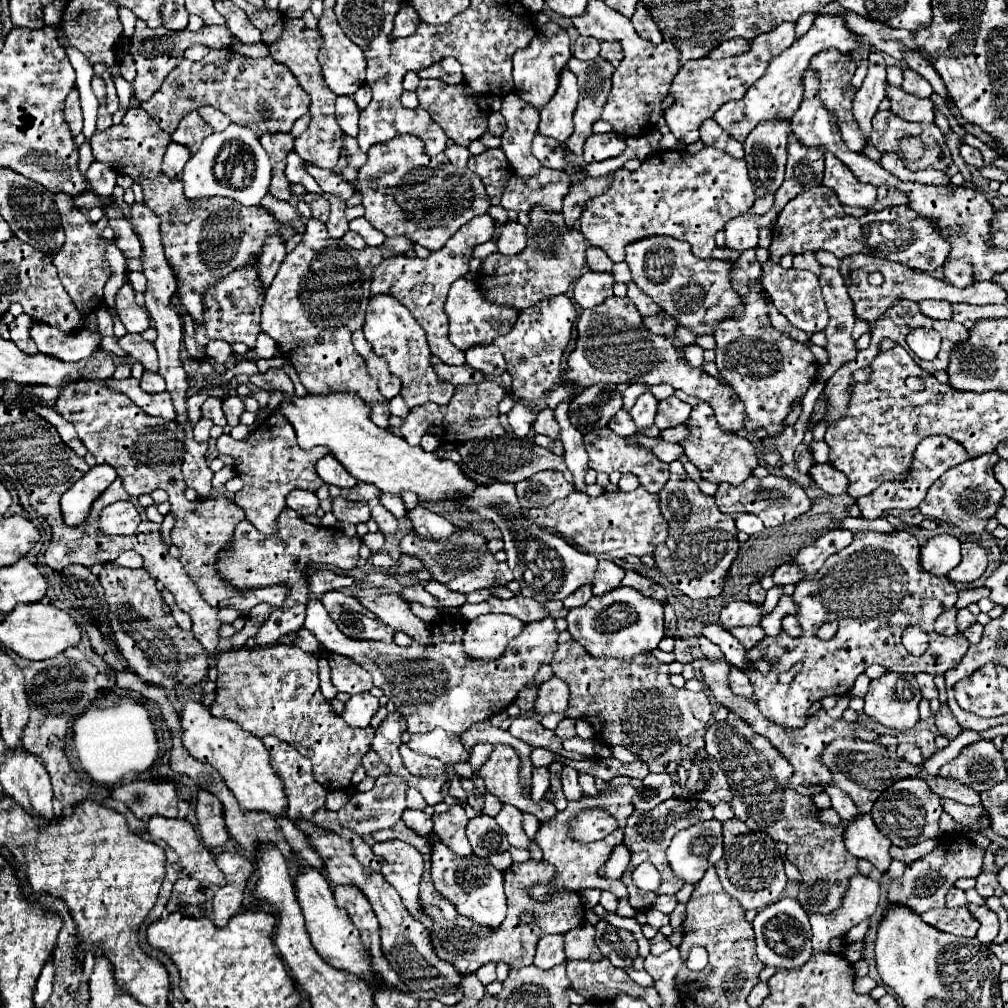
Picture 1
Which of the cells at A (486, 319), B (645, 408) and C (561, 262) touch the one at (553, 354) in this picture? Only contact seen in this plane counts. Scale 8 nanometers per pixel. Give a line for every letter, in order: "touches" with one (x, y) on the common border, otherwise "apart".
A: touches (509, 331)
B: apart
C: touches (542, 300)

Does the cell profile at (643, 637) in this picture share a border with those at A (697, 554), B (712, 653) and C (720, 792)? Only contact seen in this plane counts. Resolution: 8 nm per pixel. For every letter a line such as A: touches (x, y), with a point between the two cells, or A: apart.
A: apart
B: apart
C: apart

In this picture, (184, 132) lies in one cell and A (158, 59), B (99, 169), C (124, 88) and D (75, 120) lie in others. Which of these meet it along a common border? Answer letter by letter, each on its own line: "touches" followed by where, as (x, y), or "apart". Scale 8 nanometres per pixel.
A: apart
B: apart
C: apart
D: apart

